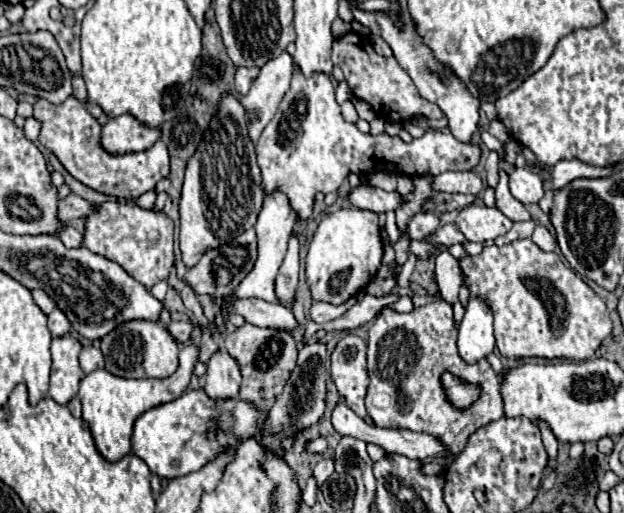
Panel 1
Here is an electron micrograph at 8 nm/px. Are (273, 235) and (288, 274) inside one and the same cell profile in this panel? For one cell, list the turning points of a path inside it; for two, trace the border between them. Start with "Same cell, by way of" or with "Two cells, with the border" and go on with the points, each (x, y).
Two cells, with the border (280, 301), (275, 293), (275, 279), (278, 270), (280, 269), (281, 263), (284, 261), (285, 255), (287, 254), (288, 242), (293, 233)

